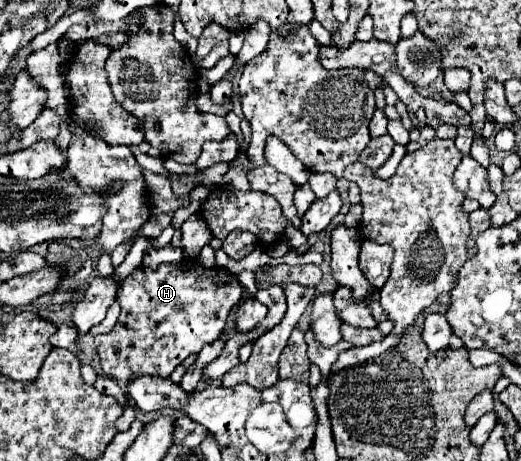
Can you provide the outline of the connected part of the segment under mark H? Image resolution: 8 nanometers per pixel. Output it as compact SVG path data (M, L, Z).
M184 259L180 263L164 263L156 269L150 267L134 269L120 285L120 291L116 293L116 301L122 307L116 327L110 333L98 335L94 339L104 373L124 383L138 379L140 375L170 377L170 373L186 357L200 353L200 349L206 343L212 343L222 335L228 313L234 307L238 307L242 299L244 299L244 285L238 281L234 273L220 267L206 269L196 259Z

